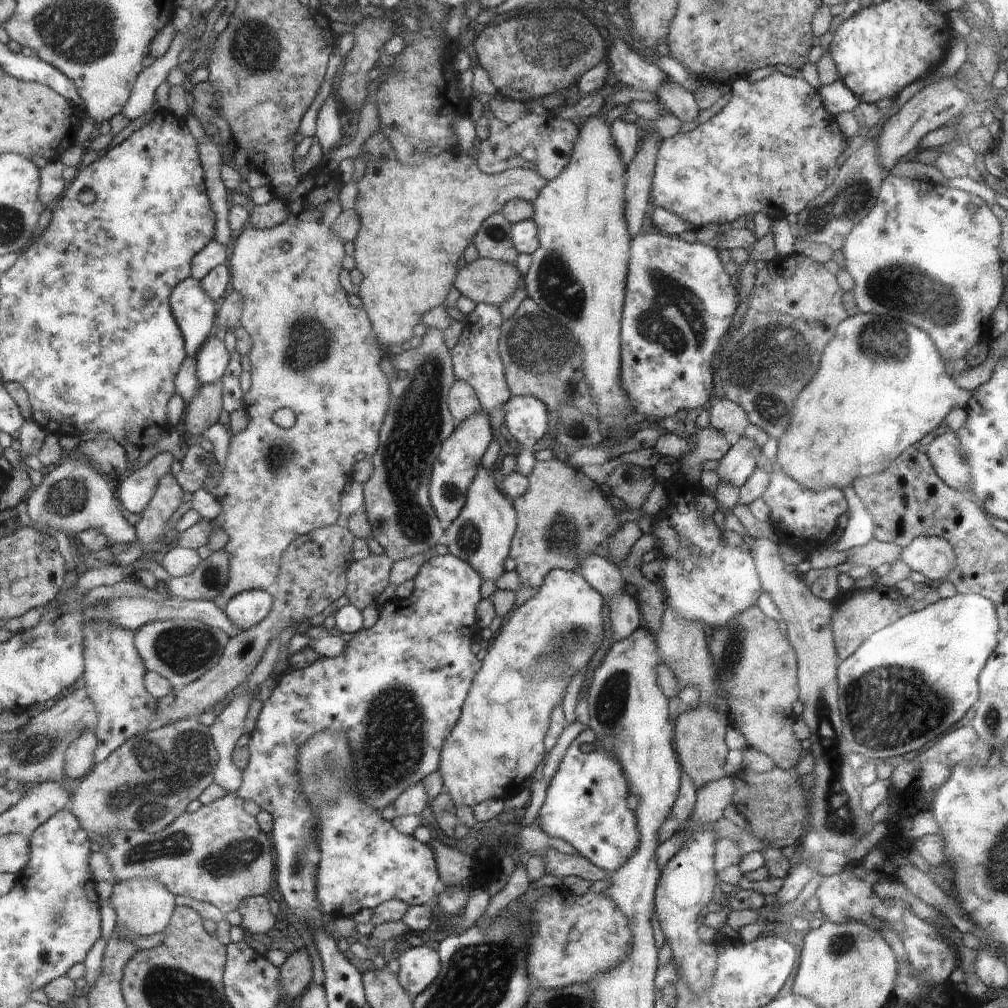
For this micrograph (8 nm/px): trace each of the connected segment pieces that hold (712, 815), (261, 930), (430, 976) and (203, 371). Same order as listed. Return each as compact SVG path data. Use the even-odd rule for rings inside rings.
M728 775L712 780L709 784L704 784L702 788L696 788L694 818L700 824L714 822L721 818L722 810L734 802L734 794L736 794L734 780Z
M253 896L245 899L238 908L242 916L240 924L242 929L250 930L252 934L265 938L265 933L274 926L274 916L268 908L268 902L264 896Z
M430 944L411 947L396 956L400 964L398 980L413 998L428 988L441 972L441 959Z
M216 335L211 337L199 352L198 361L198 376L202 384L214 384L223 380L231 362L226 339L222 340Z

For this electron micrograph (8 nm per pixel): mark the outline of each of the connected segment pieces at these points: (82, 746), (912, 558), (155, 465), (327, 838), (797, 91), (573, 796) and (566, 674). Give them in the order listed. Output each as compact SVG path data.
M86 732L75 740L66 756L66 774L75 780L86 778L97 766L96 755L99 738L94 732Z
M919 536L908 547L901 547L900 560L912 572L920 572L930 580L942 580L956 568L956 555L949 541L938 536Z
M161 452L145 467L120 480L116 486L117 498L122 501L124 508L132 514L142 514L152 502L160 480L172 472L174 460L176 457L172 452Z
M324 731L320 732L320 734L316 734L316 736L312 736L312 738L300 748L300 752L298 752L297 774L300 774L302 792L306 794L306 800L308 800L310 808L314 810L316 816L320 816L320 818L318 818L318 822L320 822L320 842L318 842L318 844L320 844L321 849L321 862L317 874L318 902L322 900L328 911L350 910L350 912L344 912L344 916L354 916L364 908L373 909L375 906L378 906L378 904L382 904L382 902L386 902L387 900L402 900L402 902L406 902L408 905L426 905L436 911L436 901L434 900L434 896L436 896L436 884L438 884L438 880L441 879L441 876L438 876L438 870L436 870L434 854L432 854L432 850L430 850L428 846L424 846L424 843L420 844L413 835L410 836L398 832L398 830L392 826L391 821L387 820L387 818L384 820L385 818L382 818L381 812L374 810L366 800L362 800L362 796L358 794L357 789L354 789L351 786L354 784L354 780L357 779L357 772L356 766L354 766L354 758L352 758L352 748L350 748L348 734L344 734L343 732L331 733Z
M774 72L759 81L736 79L731 95L710 120L697 123L680 133L666 137L655 158L651 194L656 208L664 208L684 218L694 230L707 225L734 222L740 216L764 212L772 219L804 211L820 192L824 192L838 176L838 154L844 152L846 136L834 118L828 118L822 100L813 85L804 77L792 77Z
M588 728L572 741L547 785L538 814L539 826L550 838L564 840L594 866L614 874L634 856L641 839L636 814L628 810L626 796L625 770L614 756L598 748L596 733Z
M553 570L544 580L538 593L524 604L512 611L512 617L503 622L498 632L494 635L493 643L487 648L483 657L482 668L473 679L468 698L465 700L464 710L460 722L454 725L450 736L446 738L441 750L441 766L438 768L443 778L445 790L450 794L455 806L469 806L473 808L488 799L506 801L514 796L522 796L526 792L526 784L539 778L543 764L546 764L546 756L550 754L550 748L546 748L546 736L550 736L550 724L554 724L554 712L558 712L558 706L562 707L566 700L566 688L570 688L572 678L584 668L588 668L604 638L604 624L606 624L606 597L602 596L586 579L571 570Z

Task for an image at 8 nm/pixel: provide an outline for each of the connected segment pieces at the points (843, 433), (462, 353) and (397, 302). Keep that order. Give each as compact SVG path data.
M859 313L850 318L845 318L836 327L834 338L825 346L824 354L821 355L820 367L818 368L818 380L814 380L814 384L810 384L810 392L806 392L806 396L802 396L802 404L798 404L798 420L794 420L794 432L790 432L790 436L782 436L779 441L778 452L773 460L777 463L778 468L782 469L788 476L793 476L794 480L800 484L806 485L806 488L814 489L814 492L827 488L844 488L842 478L840 478L840 464L844 468L844 472L848 474L846 478L854 480L864 466L874 464L878 458L897 458L904 454L912 446L916 446L916 442L920 442L926 434L930 434L932 430L936 430L944 418L959 405L966 405L970 402L970 398L976 394L976 390L962 390L958 388L955 373L952 370L952 364L942 360L941 352L938 352L937 344L934 340L924 332L921 328L916 328L908 322L898 320L895 315L880 316L870 313Z
M484 303L476 304L476 308L466 318L466 326L450 351L453 357L453 371L456 373L456 380L466 382L474 388L474 392L480 397L482 408L490 414L498 408L503 408L513 396L508 388L504 365L499 355L499 340L504 319L499 307Z
M382 134L370 136L366 144L359 147L359 152L361 149L366 152L368 164L357 182L354 208L360 216L361 228L353 240L355 267L362 273L360 307L373 321L374 332L382 347L410 344L410 340L414 340L414 332L422 328L422 316L430 308L446 304L450 291L457 283L458 272L464 265L466 248L473 243L481 224L490 215L500 213L510 199L534 202L548 181L527 168L511 168L495 175L482 172L476 160L456 149L438 156L422 154L414 160L414 164L398 164L390 142Z

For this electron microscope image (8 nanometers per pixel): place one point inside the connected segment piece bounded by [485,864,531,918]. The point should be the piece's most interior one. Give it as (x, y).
(518, 883)

